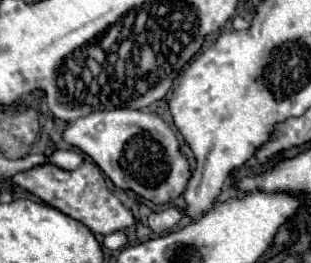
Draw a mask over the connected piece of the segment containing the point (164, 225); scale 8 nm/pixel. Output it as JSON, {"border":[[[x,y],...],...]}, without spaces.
{"border":[[[169,206],[169,208],[165,208],[165,210],[161,210],[161,212],[153,212],[151,216],[149,216],[149,228],[153,230],[153,232],[157,232],[157,234],[165,234],[165,232],[169,232],[179,220],[181,220],[181,210],[179,208],[175,208],[175,206]]]}

